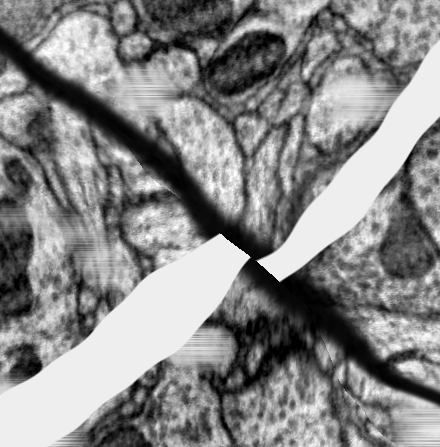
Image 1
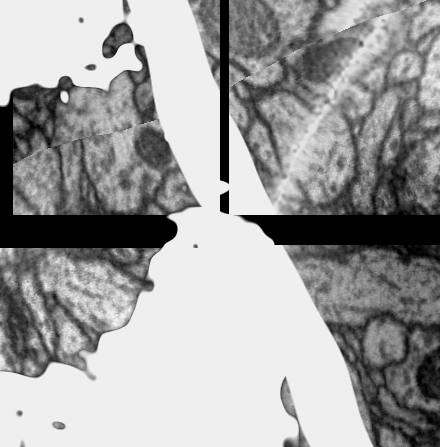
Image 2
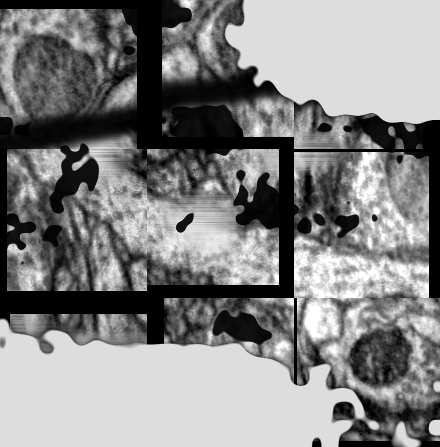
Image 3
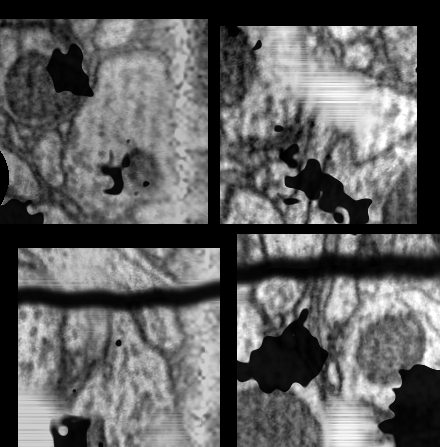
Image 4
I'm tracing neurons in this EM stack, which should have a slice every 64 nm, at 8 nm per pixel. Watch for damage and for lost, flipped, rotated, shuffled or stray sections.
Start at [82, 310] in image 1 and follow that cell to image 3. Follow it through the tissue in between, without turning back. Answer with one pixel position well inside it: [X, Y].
[63, 280]

